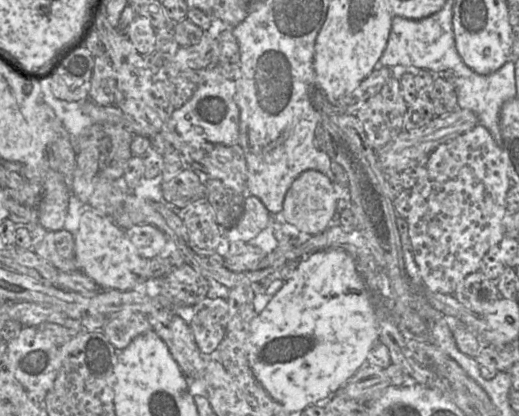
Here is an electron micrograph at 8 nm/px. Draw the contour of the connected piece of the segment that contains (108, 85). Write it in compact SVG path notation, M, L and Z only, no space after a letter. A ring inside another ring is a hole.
M105 48L102 55L94 57L94 68L91 78L89 99L101 106L113 106L116 93L115 71L111 66L110 59L105 55Z

